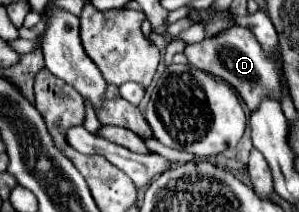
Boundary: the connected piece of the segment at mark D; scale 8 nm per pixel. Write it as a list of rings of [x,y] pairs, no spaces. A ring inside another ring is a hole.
[[[234,25],[234,27],[226,29],[226,33],[220,33],[218,37],[206,37],[200,43],[186,45],[184,55],[188,57],[192,67],[228,81],[240,93],[240,97],[244,99],[244,103],[248,105],[250,111],[256,109],[258,103],[266,95],[280,99],[280,77],[278,77],[276,65],[266,59],[260,43],[256,43],[256,37],[250,33],[250,29]]]

